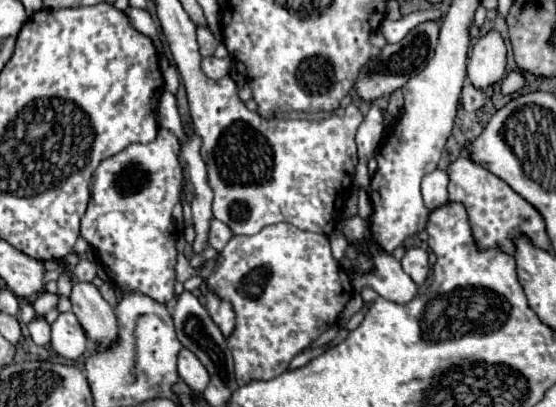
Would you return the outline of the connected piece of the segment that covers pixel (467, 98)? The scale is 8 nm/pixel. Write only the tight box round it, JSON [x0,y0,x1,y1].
[461,83,485,111]

